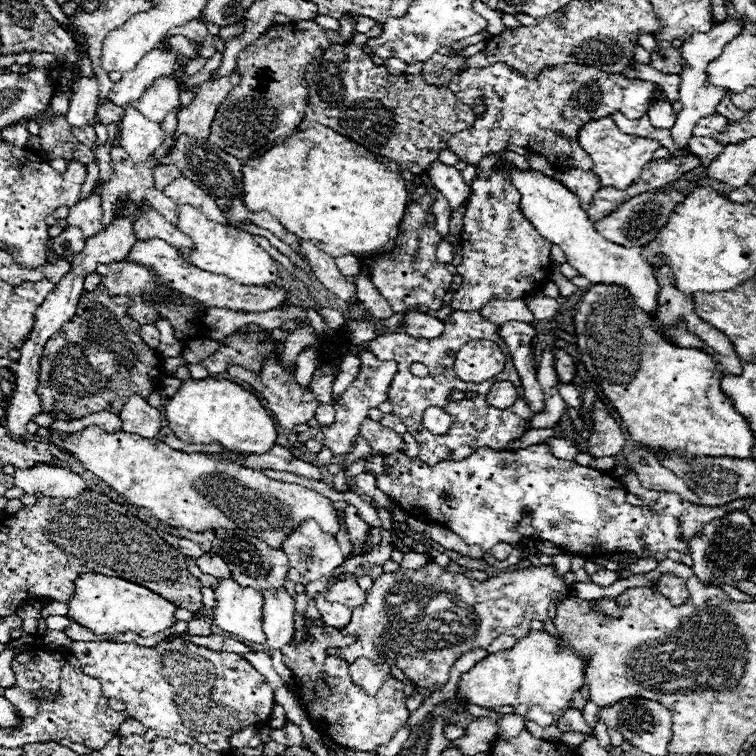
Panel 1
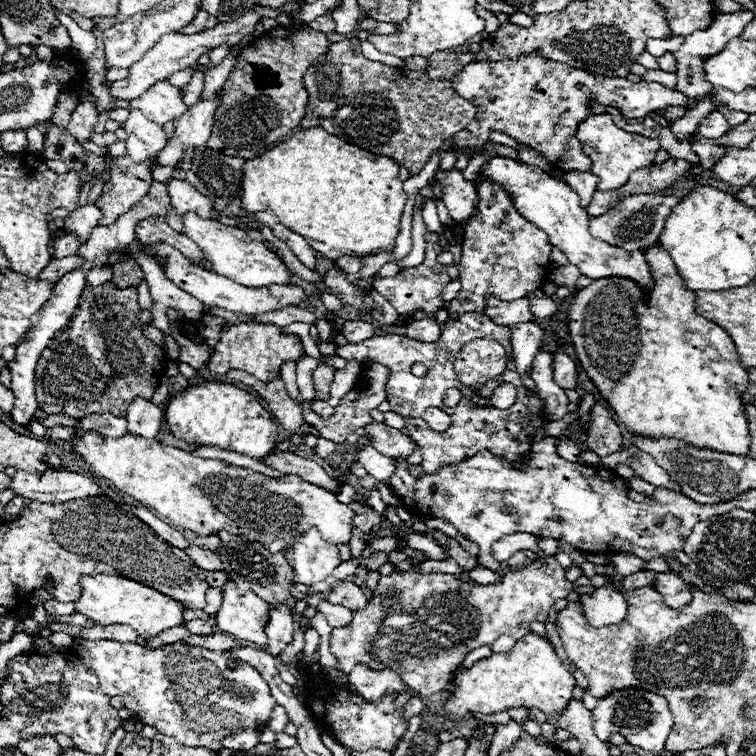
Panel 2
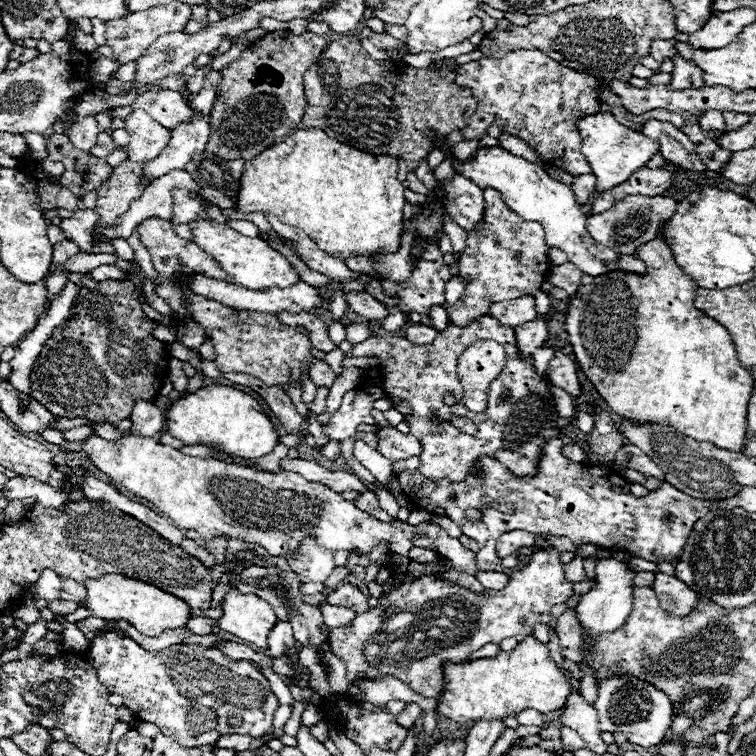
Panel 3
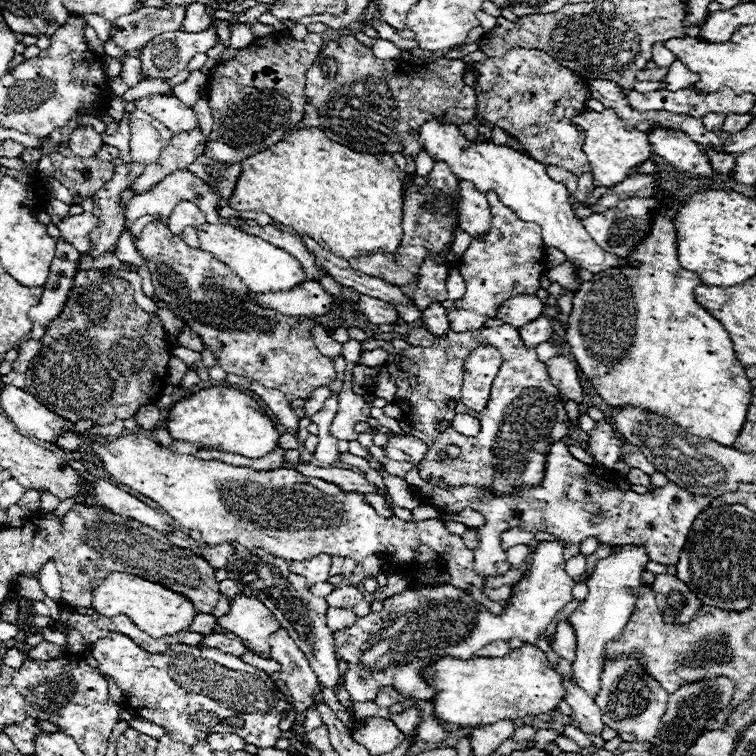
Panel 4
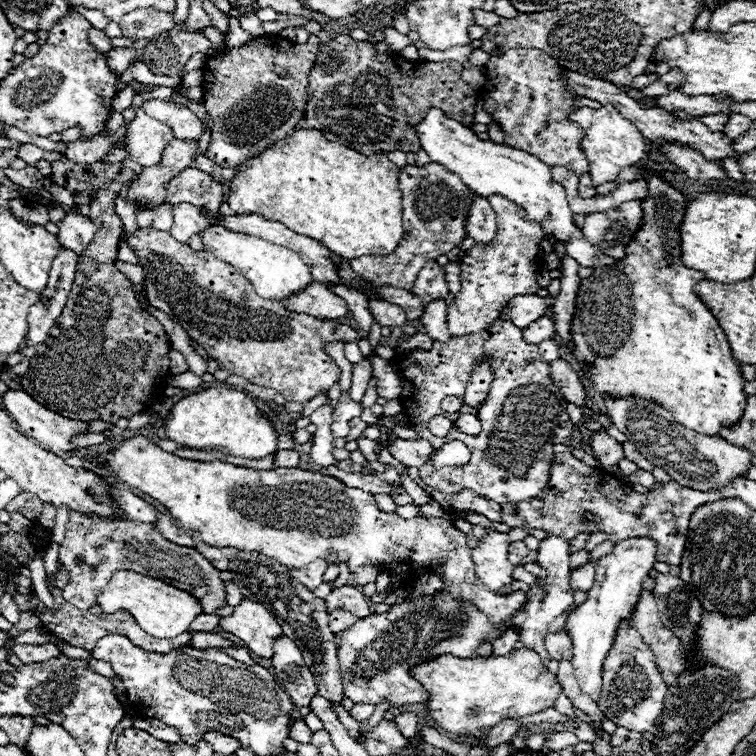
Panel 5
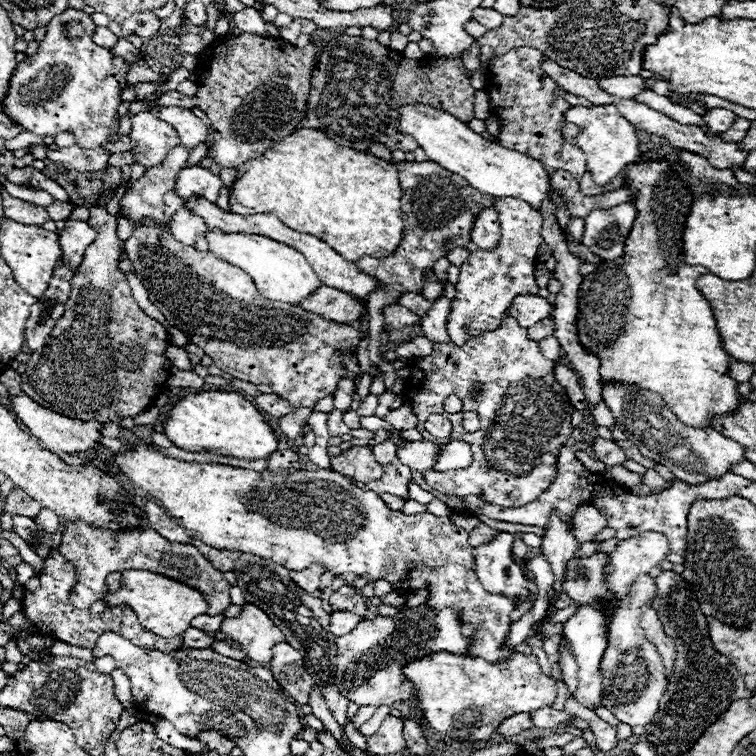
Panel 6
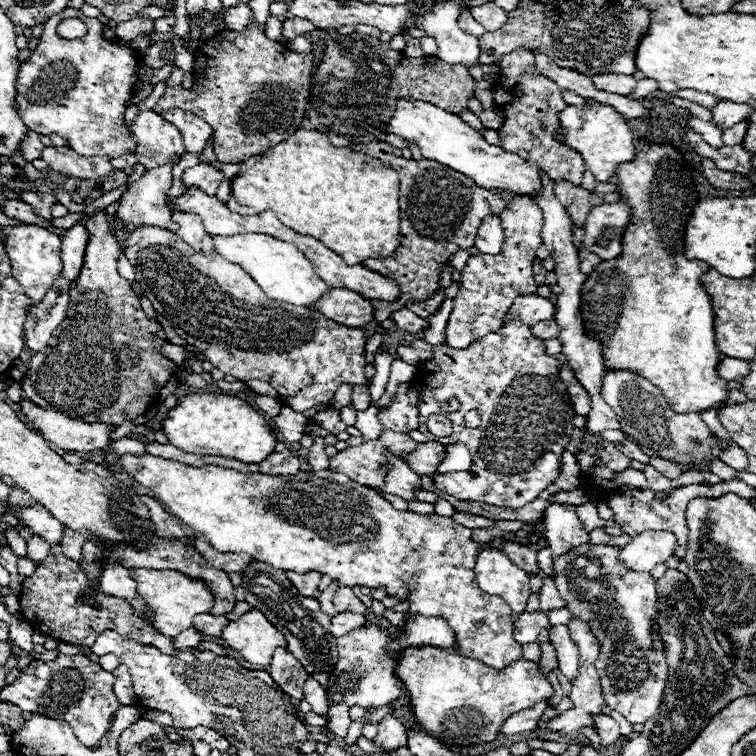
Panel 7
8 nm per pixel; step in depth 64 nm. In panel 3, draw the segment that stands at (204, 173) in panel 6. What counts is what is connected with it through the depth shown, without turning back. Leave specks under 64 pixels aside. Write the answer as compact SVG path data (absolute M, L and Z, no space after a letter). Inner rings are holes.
M172 170L170 174L156 178L152 184L148 184L148 188L144 190L144 196L140 196L140 200L132 200L132 208L128 208L124 216L120 216L120 220L116 220L116 224L110 228L98 228L98 234L102 234L106 242L112 242L116 238L128 240L136 224L140 224L142 220L154 218L154 216L168 220L172 216L174 188L188 188L192 196L196 194L200 196L200 188L192 180L192 176L188 176L188 172ZM230 220L228 224L245 236L258 237L260 234L259 229L253 223L246 220Z

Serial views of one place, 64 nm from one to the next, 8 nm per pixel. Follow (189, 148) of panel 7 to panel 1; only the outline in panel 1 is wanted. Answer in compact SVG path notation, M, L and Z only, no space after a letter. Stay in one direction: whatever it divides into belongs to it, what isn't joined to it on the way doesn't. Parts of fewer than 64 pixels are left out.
M162 76L156 78L154 84L150 84L144 90L144 96L140 100L134 100L132 106L140 110L148 120L152 122L164 122L166 114L174 108L180 110L180 84L174 80L174 76Z

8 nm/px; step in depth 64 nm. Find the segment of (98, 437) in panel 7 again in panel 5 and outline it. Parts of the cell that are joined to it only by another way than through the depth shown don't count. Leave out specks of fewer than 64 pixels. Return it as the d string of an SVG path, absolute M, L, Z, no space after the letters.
M10 388L2 396L2 404L8 416L18 424L20 432L40 440L50 452L70 452L70 438L74 434L82 434L86 428L86 424L82 424L80 420L68 420L48 408L42 408L24 390Z

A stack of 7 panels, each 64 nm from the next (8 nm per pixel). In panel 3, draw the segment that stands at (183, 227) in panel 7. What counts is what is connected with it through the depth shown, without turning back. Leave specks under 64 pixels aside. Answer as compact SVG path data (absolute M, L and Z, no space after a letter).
M174 188L174 224L188 224L190 220L206 220L206 204L200 198L190 198L188 190Z

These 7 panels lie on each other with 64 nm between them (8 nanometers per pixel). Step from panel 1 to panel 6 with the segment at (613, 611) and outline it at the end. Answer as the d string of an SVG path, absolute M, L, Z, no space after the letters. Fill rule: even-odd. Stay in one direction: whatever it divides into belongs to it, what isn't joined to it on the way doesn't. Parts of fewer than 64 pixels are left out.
M644 532L632 540L622 540L608 556L604 582L616 598L624 598L640 574L648 574L668 554L668 538ZM594 600L590 606L580 606L566 622L564 622L564 636L570 640L570 646L576 656L578 664L578 690L576 700L582 706L596 708L602 700L602 676L600 676L600 660L604 656L604 650L608 646L608 622L606 622L606 600Z

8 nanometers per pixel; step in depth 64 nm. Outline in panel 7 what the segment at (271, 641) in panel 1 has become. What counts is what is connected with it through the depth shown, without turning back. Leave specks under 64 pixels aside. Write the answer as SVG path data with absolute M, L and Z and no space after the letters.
M276 648L268 672L282 692L296 700L304 700L304 682L308 680L308 672L288 648Z

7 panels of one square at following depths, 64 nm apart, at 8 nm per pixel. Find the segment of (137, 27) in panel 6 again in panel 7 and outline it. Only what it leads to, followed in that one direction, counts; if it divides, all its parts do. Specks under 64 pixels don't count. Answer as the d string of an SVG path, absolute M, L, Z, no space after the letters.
M132 18L126 22L120 22L116 26L116 36L120 40L134 40L140 34L152 34L154 32L154 20L152 18Z

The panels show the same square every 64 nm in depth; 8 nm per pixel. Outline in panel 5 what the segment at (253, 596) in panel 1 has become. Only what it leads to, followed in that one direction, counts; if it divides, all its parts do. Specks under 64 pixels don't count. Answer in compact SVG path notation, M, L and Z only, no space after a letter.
M242 598L230 616L222 616L220 628L238 636L244 646L258 658L272 656L272 640L282 634L276 618L262 606L252 600Z

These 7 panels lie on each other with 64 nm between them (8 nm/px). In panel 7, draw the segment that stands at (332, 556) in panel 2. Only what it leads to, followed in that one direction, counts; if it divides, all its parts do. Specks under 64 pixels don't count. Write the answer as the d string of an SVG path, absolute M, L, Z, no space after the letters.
M312 570L312 572L304 572L304 574L298 574L298 572L288 572L288 580L292 580L294 588L302 594L302 596L316 596L318 592L318 584L320 584L320 572Z

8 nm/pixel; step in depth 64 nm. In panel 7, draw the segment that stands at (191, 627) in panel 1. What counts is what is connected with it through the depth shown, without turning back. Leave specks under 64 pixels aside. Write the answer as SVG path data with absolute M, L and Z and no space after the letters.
M200 614L200 616L196 616L192 620L194 628L200 634L204 634L204 636L216 636L216 638L220 638L222 628L224 628L226 622L228 622L226 616L212 616L212 614Z

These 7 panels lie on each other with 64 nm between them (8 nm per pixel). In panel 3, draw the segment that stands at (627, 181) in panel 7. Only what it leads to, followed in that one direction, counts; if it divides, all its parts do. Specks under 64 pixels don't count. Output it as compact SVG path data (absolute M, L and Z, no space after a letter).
M662 234L652 240L652 244L644 244L644 248L638 248L636 256L640 256L640 260L644 260L648 272L644 276L636 276L636 274L624 274L624 272L608 272L608 276L596 276L592 284L580 286L580 290L570 298L570 308L566 314L566 332L568 332L568 340L574 348L574 356L582 368L582 372L588 376L588 380L594 384L594 388L598 390L598 394L606 400L606 404L612 408L612 412L616 412L620 418L630 418L636 424L666 424L666 426L674 426L680 434L694 438L698 442L710 442L722 450L730 450L730 452L742 452L742 448L746 446L746 404L752 396L754 390L754 378L750 376L750 372L746 368L740 366L736 350L734 350L734 342L728 334L728 330L720 324L716 324L716 320L708 320L708 316L704 316L700 310L694 308L694 298L696 298L696 284L690 276L686 276L678 264L674 262L674 256L670 252L670 248L666 246Z

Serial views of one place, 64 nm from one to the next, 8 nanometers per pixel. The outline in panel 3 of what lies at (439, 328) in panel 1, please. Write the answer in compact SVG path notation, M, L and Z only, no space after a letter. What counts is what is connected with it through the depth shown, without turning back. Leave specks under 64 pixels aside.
M412 324L406 330L406 338L412 340L414 344L432 344L436 336L438 336L438 332L426 324Z

